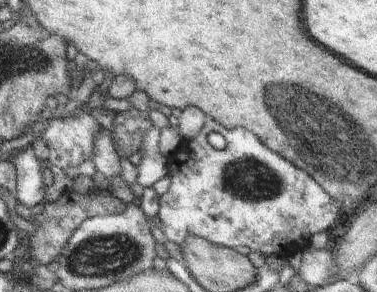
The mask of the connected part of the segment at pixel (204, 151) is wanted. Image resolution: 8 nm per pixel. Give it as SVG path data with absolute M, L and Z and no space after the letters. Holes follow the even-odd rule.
M208 117L201 131L185 145L181 145L179 156L173 163L169 163L168 175L171 185L165 194L158 196L155 223L158 237L179 247L189 235L197 235L215 245L231 249L246 245L250 251L260 252L265 257L286 256L306 249L312 235L321 231L329 232L336 217L339 217L340 202L336 202L318 182L303 173L303 169L299 169L279 153L267 149L248 129L227 129ZM211 133L223 135L226 141L223 149L215 149L209 144L207 137Z

